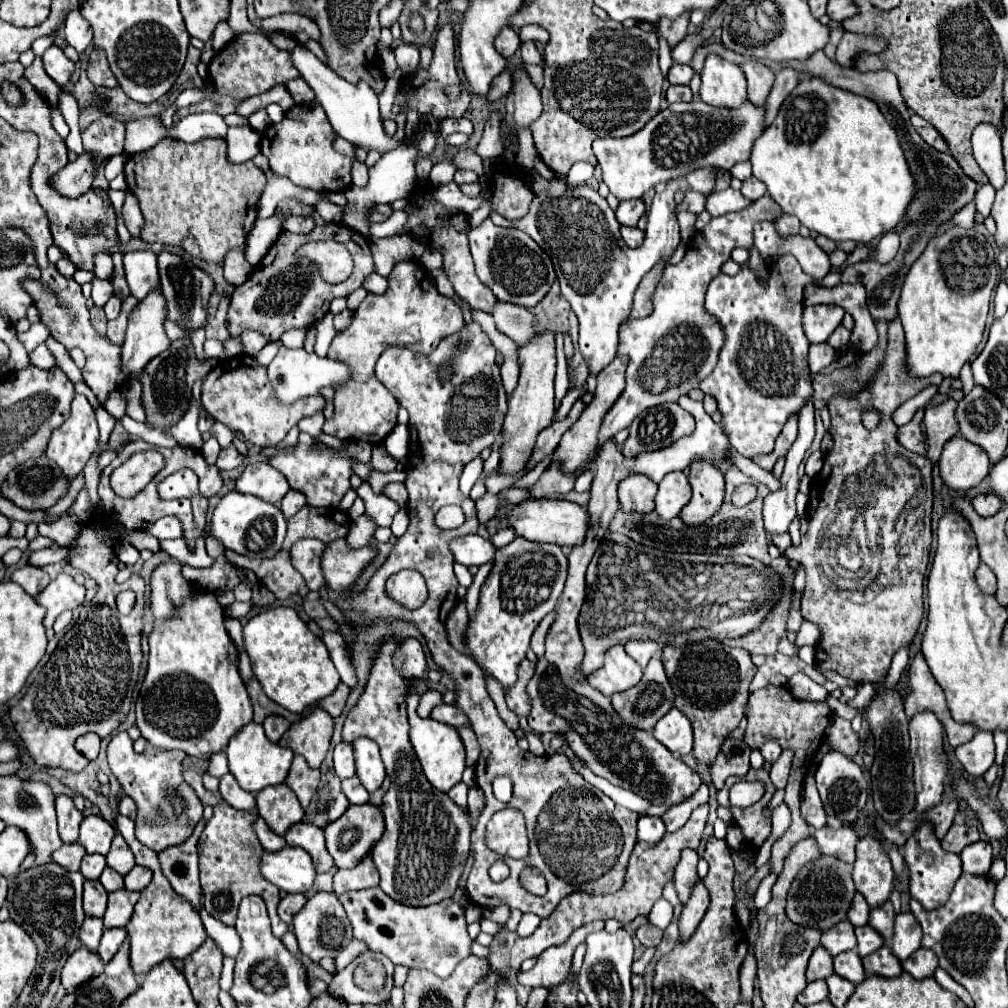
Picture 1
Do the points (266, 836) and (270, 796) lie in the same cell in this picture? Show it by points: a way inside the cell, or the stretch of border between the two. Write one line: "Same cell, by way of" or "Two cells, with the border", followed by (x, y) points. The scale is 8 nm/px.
Two cells, with the border (256, 814), (259, 814), (261, 817), (263, 817), (263, 819), (267, 822), (267, 825), (277, 835), (284, 836)

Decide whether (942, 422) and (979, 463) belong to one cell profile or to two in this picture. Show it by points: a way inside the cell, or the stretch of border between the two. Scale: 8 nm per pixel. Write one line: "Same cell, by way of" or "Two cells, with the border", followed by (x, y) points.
Two cells, with the border (937, 464), (939, 457), (941, 456), (941, 451), (945, 446), (945, 443), (947, 443), (949, 439), (952, 439), (955, 435), (958, 434)

